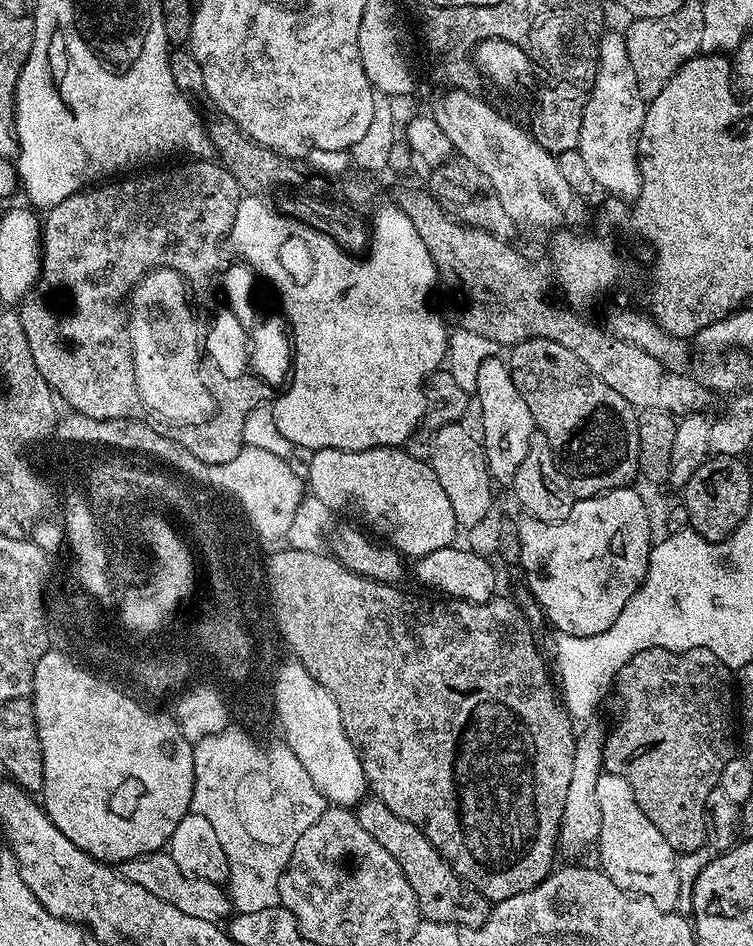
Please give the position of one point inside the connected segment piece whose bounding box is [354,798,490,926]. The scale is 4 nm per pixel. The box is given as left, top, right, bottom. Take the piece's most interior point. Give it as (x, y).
(443, 897)

